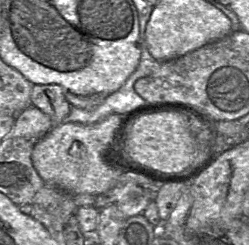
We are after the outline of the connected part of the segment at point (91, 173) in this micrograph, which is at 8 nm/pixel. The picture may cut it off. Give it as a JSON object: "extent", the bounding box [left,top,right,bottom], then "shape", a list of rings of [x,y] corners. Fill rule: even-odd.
{"extent":[31,114,122,196],"shape":[[[112,114],[93,124],[81,124],[66,120],[54,125],[51,130],[34,145],[31,154],[33,166],[44,183],[58,187],[73,196],[82,193],[97,196],[112,189],[122,173],[106,166],[102,162],[100,155],[102,150],[110,142],[119,122],[120,115]]]}

